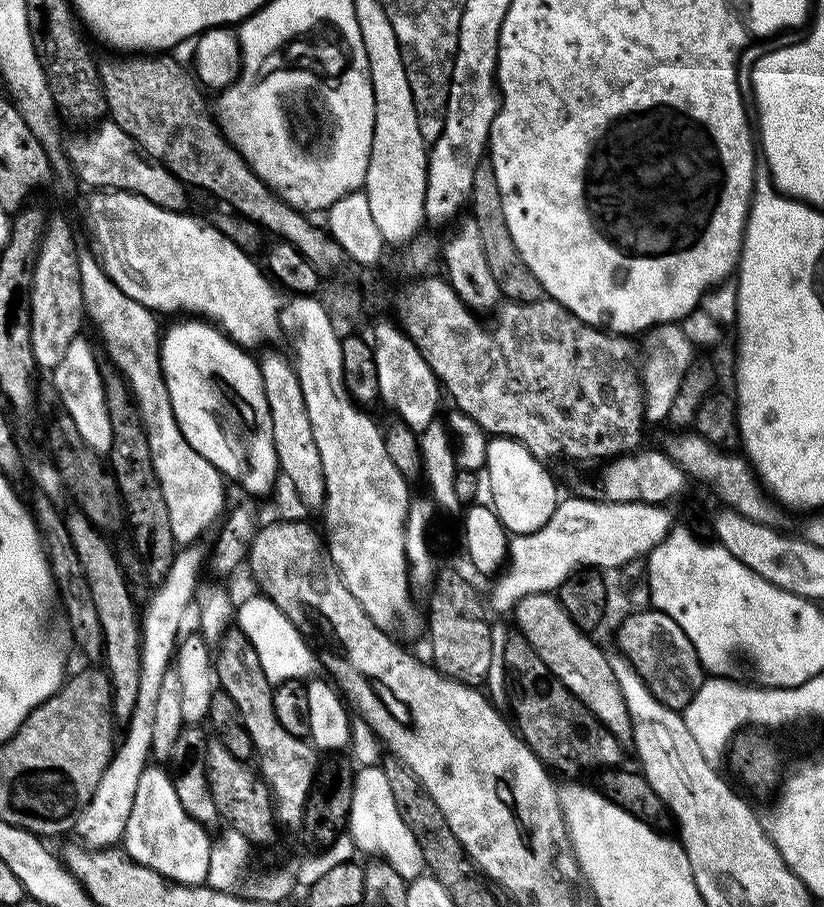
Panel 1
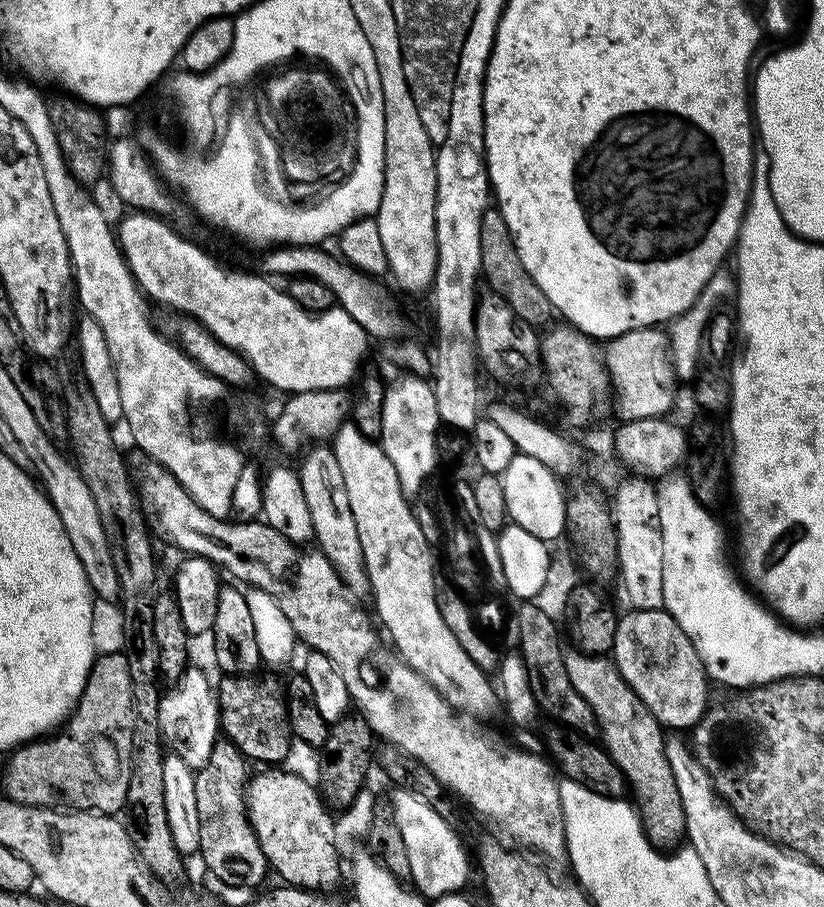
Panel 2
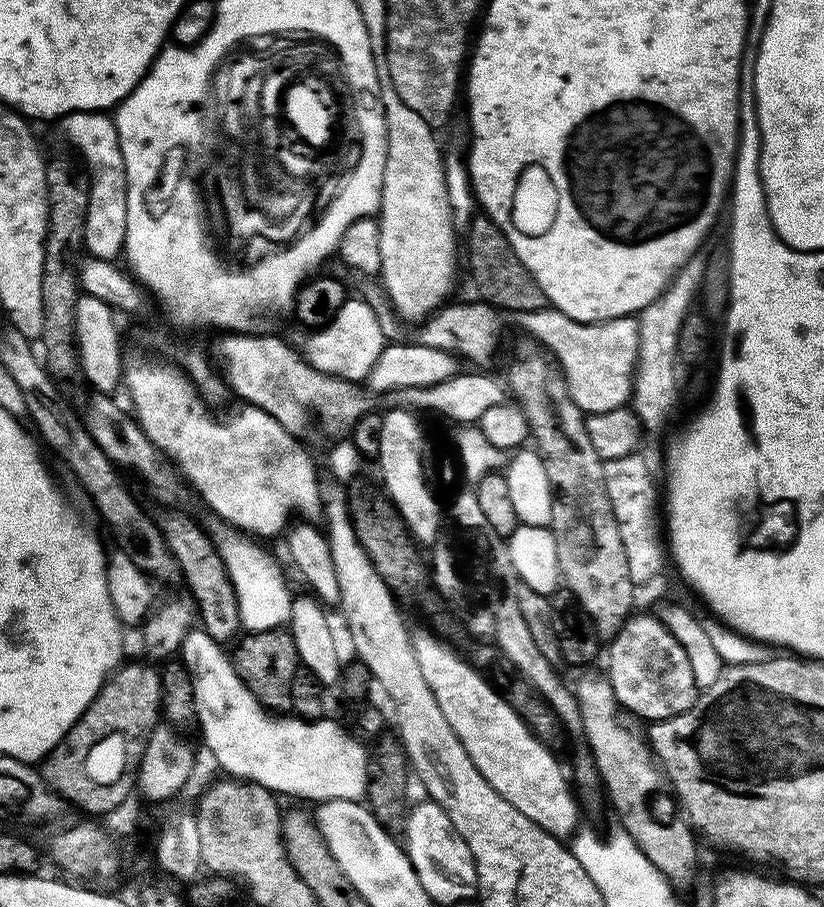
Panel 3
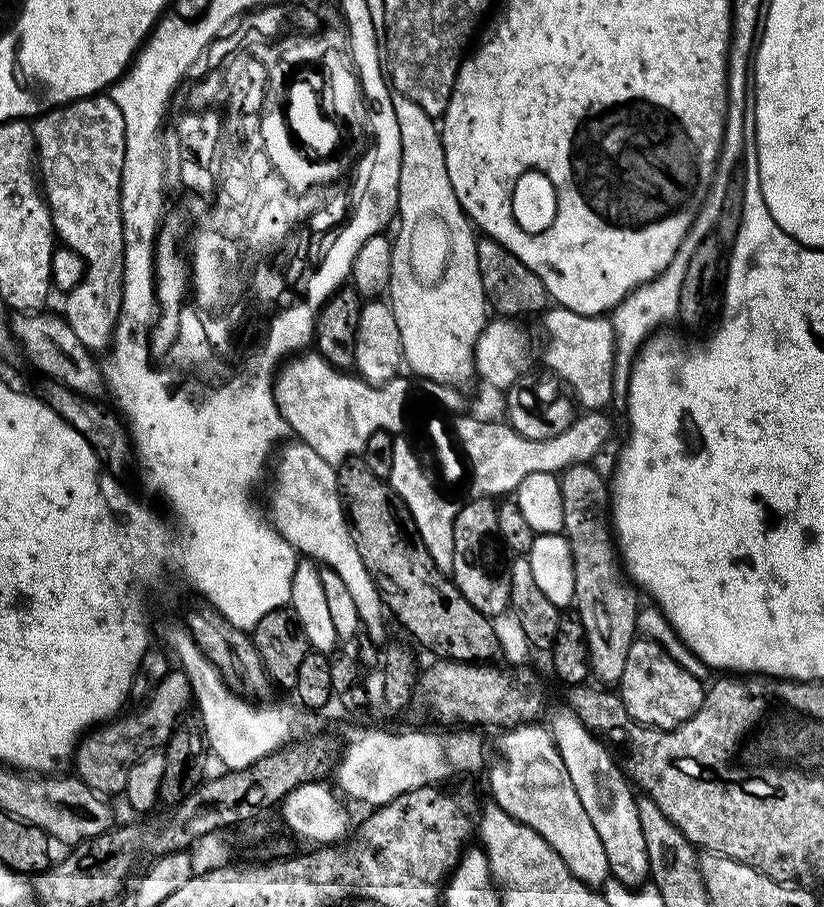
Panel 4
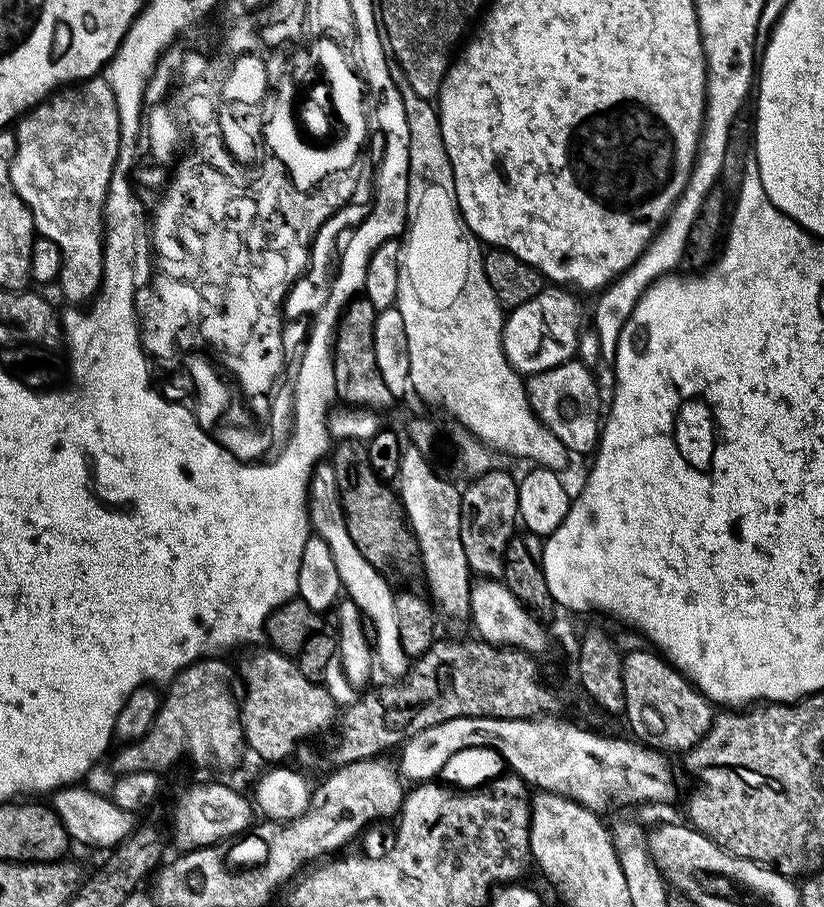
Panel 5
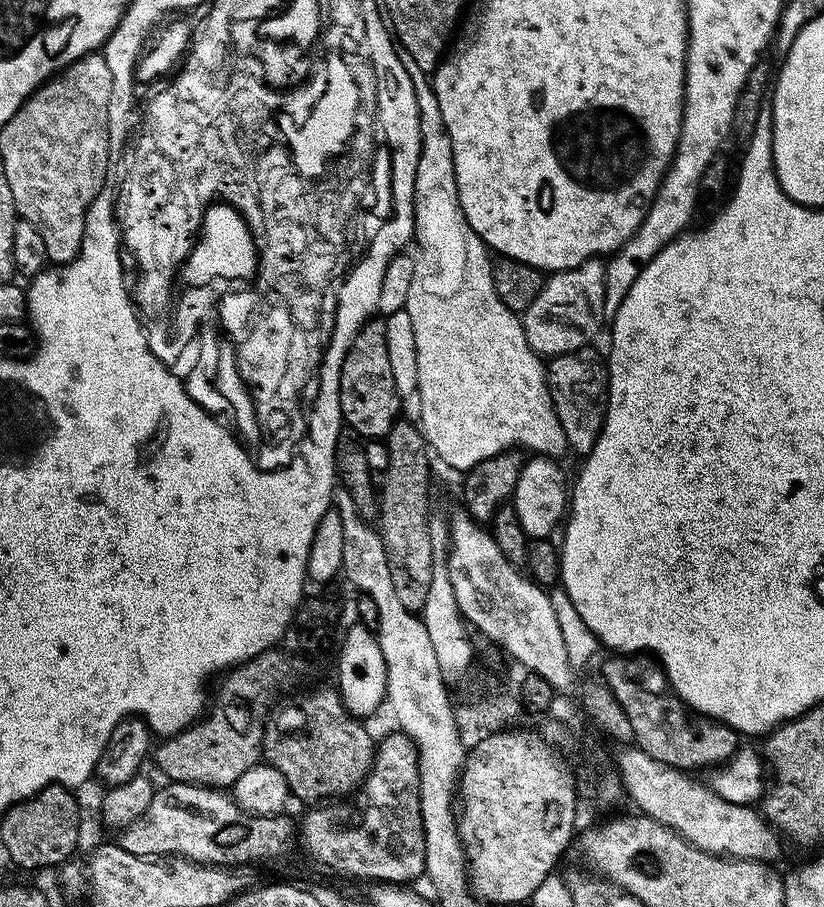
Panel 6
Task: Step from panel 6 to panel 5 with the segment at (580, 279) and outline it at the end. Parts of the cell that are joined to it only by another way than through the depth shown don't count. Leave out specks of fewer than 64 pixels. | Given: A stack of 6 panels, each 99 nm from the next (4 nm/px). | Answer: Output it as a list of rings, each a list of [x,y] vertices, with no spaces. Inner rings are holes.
[[[546,286],[529,302],[524,302],[522,306],[507,313],[503,352],[512,368],[520,375],[542,373],[575,357],[584,325],[582,306],[571,294],[574,295],[560,286]]]

